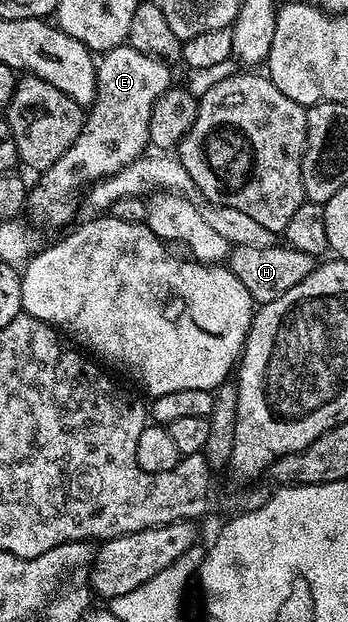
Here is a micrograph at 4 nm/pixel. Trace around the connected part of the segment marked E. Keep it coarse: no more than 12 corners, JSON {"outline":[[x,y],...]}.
{"outline":[[129,45],[97,60],[80,137],[28,191],[62,227],[80,192],[142,158],[153,106],[172,86]]}

